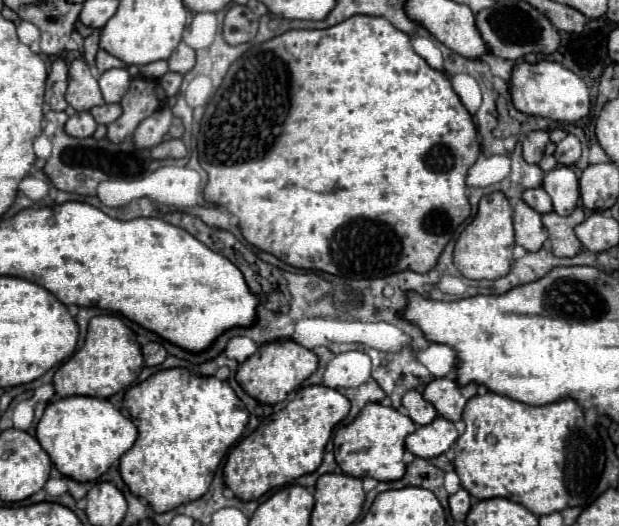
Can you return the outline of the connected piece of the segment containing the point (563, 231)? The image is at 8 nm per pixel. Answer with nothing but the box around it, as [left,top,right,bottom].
[543,208,585,256]

